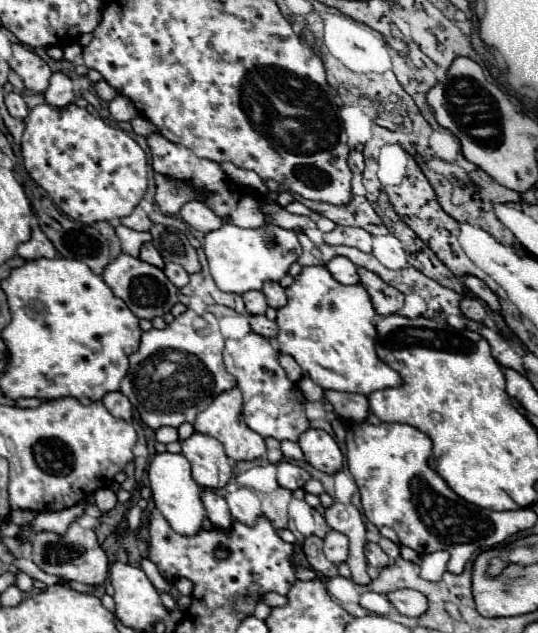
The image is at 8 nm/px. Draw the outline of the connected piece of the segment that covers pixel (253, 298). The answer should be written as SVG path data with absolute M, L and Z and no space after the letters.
M249 290L243 294L245 300L245 308L249 314L265 314L267 310L267 300L265 294L261 290Z

